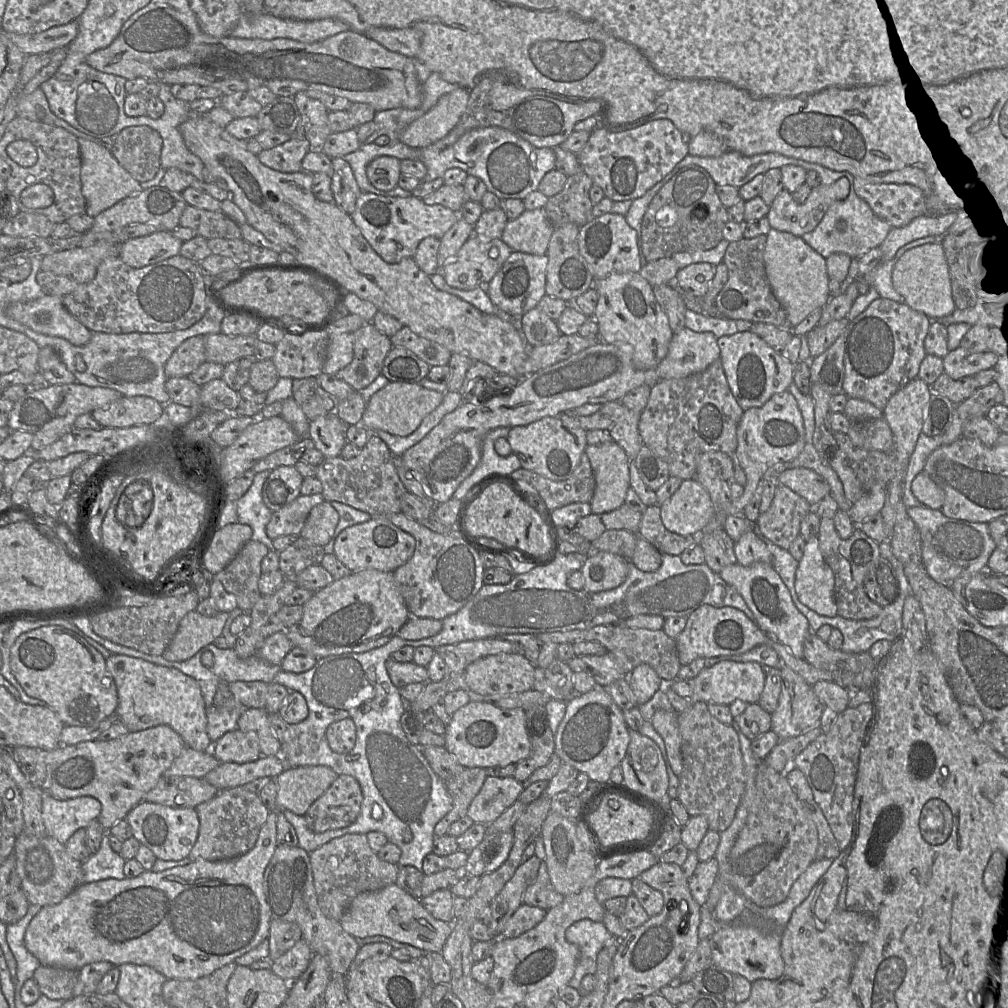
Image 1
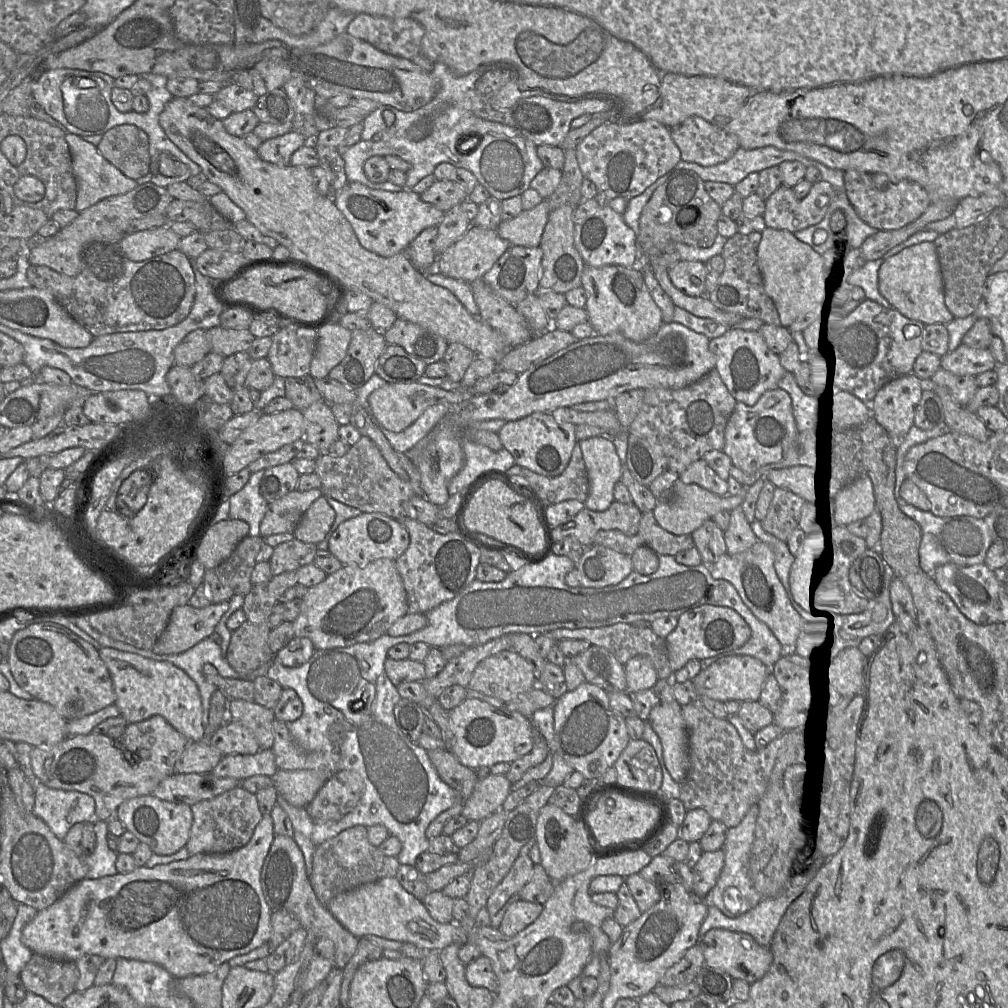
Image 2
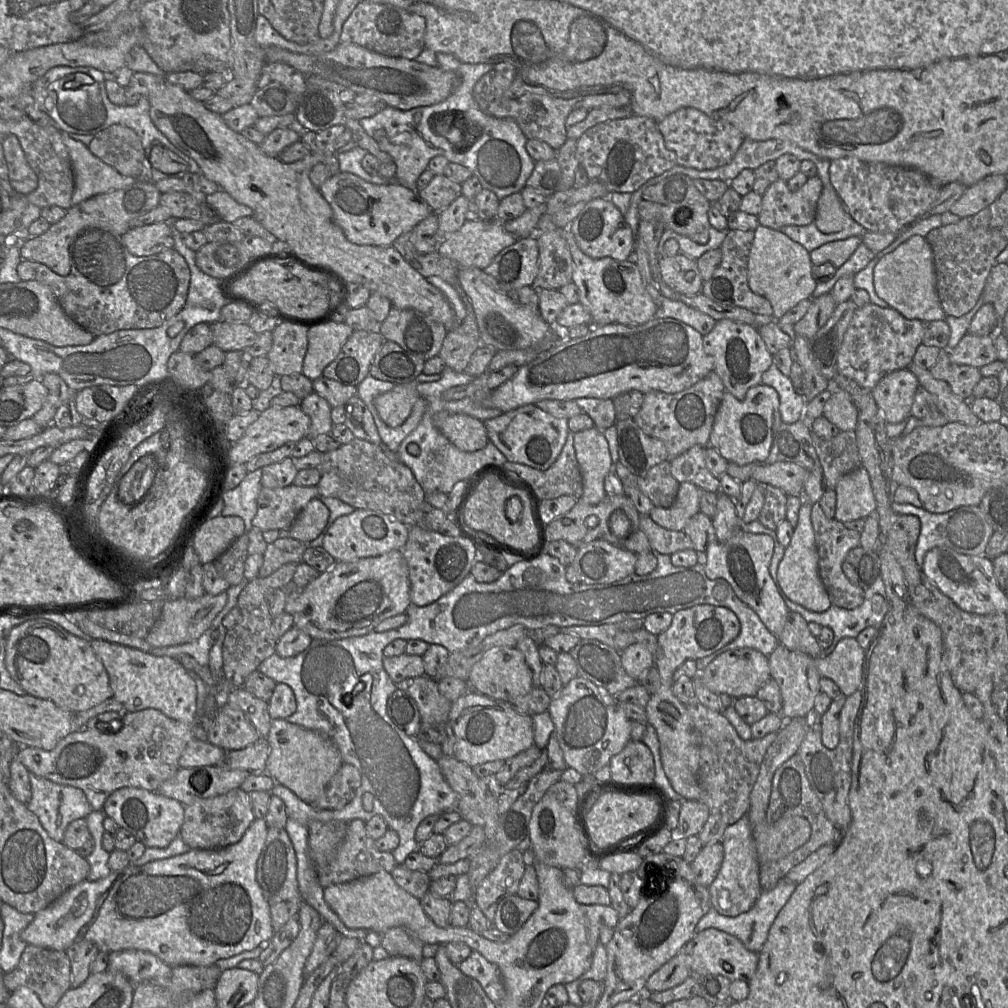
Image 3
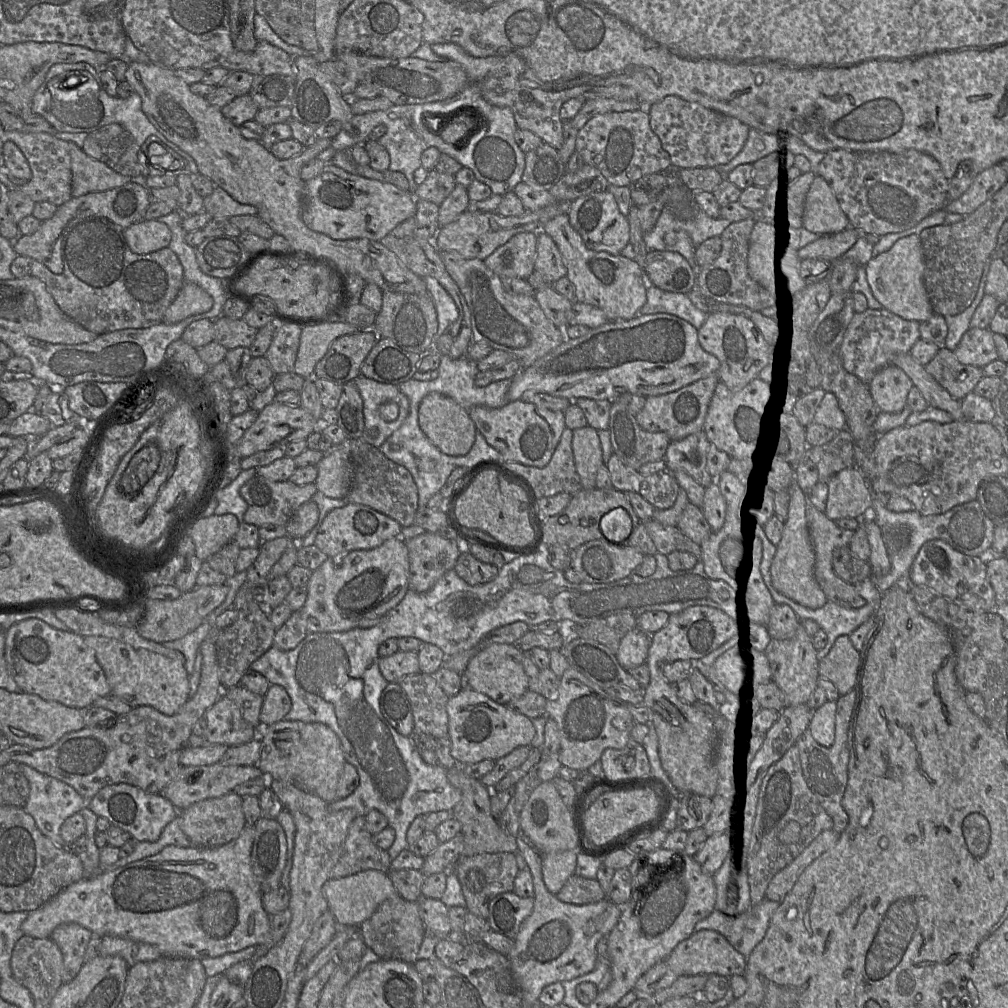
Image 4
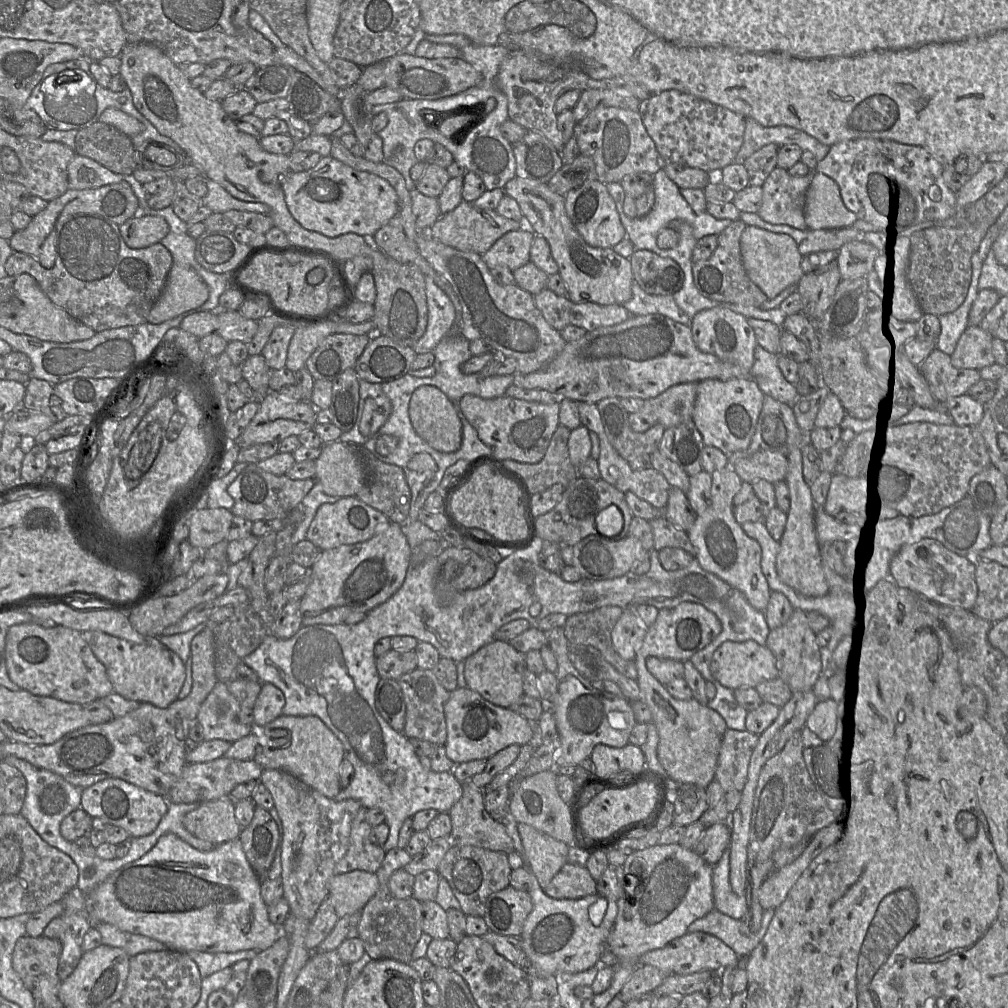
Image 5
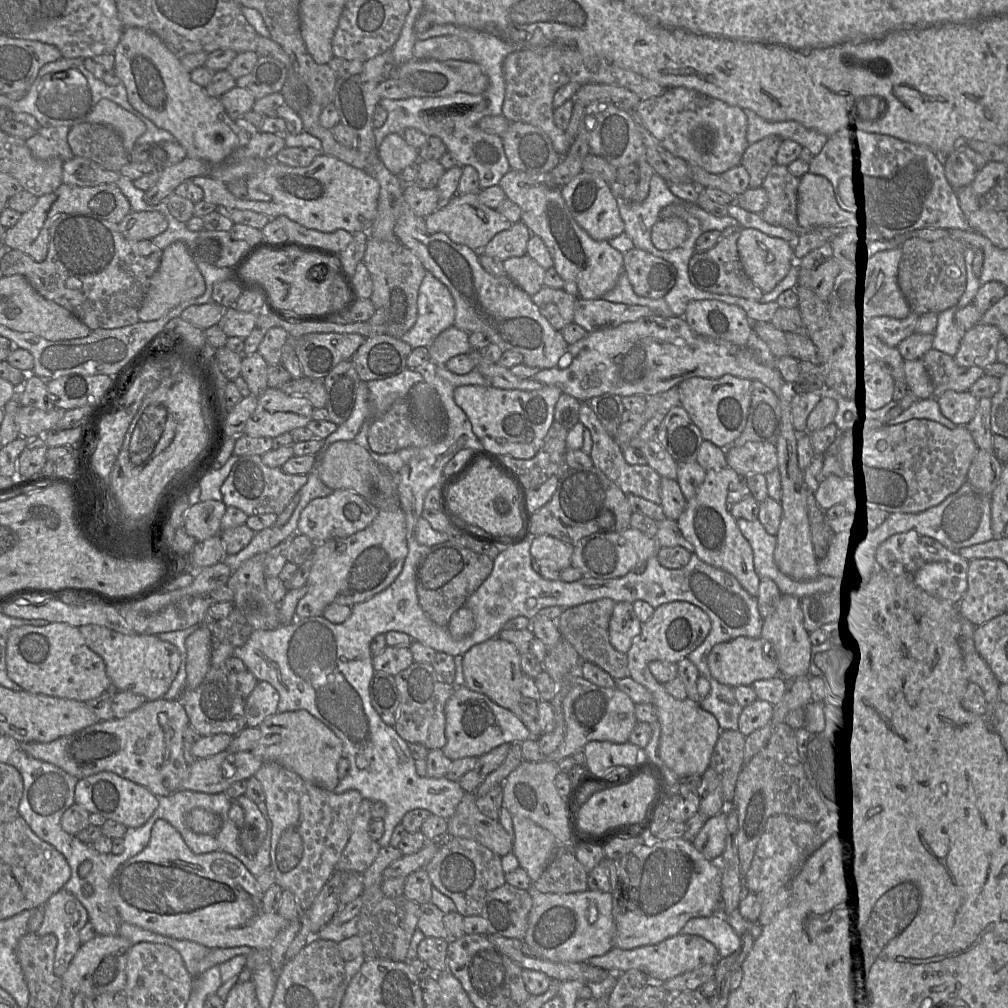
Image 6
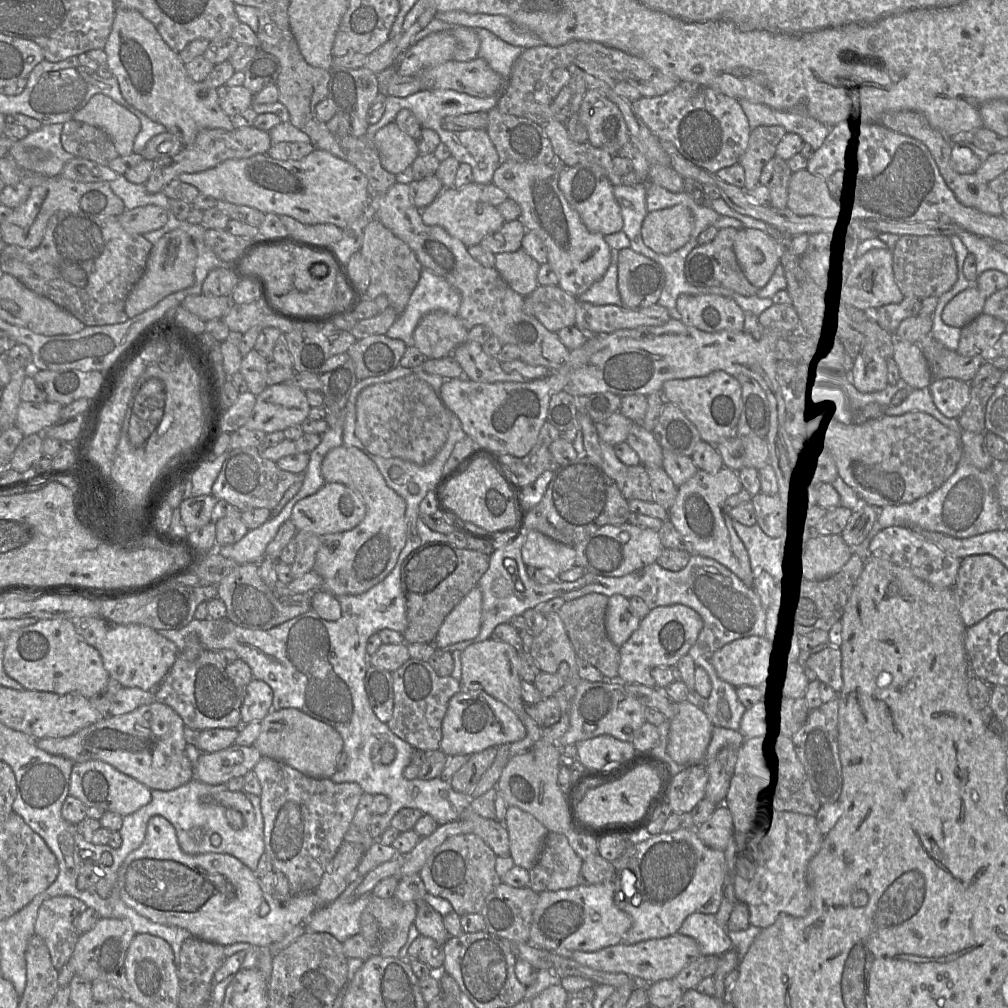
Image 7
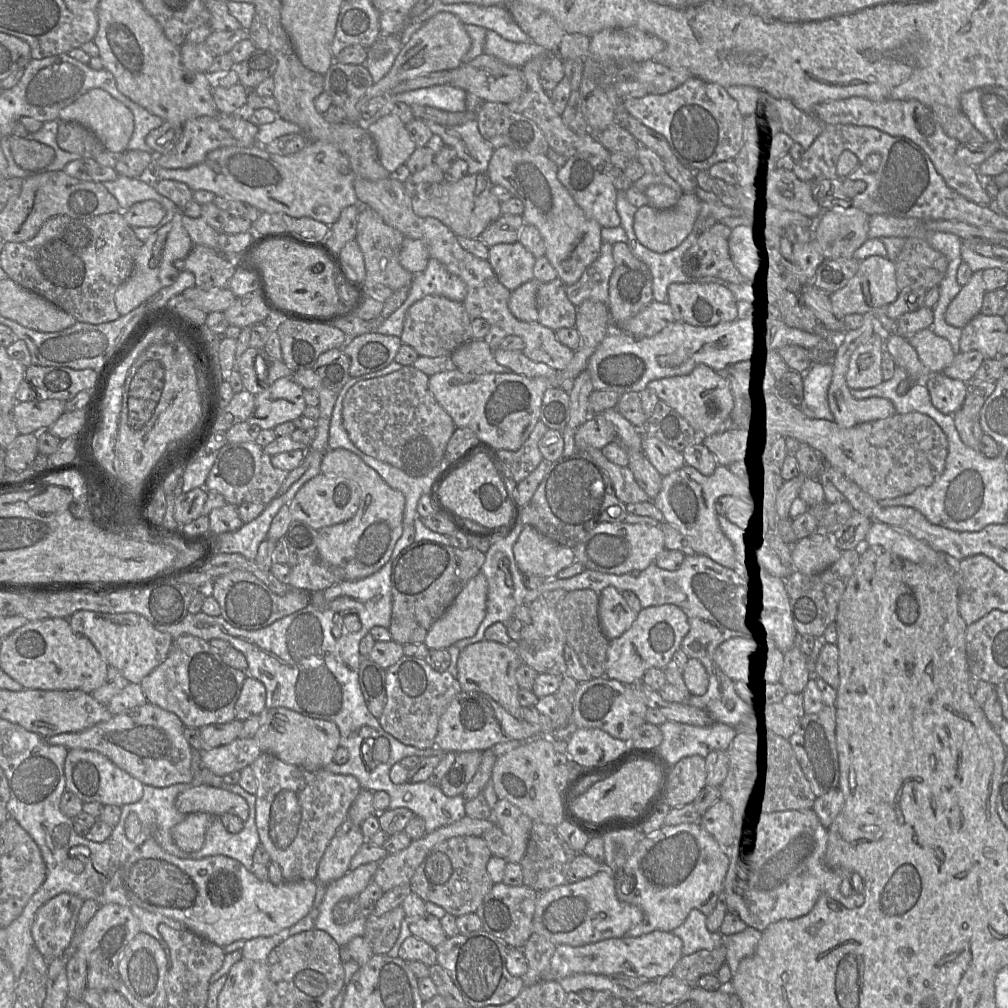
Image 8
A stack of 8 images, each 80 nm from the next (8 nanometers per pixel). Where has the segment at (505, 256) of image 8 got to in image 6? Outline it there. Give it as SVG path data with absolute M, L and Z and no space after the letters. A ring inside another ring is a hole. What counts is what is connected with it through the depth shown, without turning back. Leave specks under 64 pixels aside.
M528 255L512 257L503 261L506 276L529 296L544 287L546 270Z

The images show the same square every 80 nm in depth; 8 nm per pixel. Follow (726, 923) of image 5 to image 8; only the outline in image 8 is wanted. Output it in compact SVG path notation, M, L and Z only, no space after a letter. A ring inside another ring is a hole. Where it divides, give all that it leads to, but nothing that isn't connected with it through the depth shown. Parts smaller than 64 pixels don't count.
M692 909L684 923L671 932L683 942L682 954L690 955L702 949L712 950L722 945L722 934L710 932L706 926L707 916Z

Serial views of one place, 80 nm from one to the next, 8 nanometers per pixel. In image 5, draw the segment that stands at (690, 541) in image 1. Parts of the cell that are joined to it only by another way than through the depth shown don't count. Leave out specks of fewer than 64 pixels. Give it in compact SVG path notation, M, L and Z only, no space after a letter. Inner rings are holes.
M663 515L649 522L653 533L655 550L681 548L696 559L696 550L685 531L669 522Z

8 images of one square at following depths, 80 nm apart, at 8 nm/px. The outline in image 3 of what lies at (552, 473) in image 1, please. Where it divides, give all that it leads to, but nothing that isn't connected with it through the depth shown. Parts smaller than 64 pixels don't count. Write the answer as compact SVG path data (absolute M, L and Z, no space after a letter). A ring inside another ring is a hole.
M535 404L503 412L483 423L489 441L504 454L508 462L524 464L542 471L549 469L557 460L569 433L568 419L556 418Z

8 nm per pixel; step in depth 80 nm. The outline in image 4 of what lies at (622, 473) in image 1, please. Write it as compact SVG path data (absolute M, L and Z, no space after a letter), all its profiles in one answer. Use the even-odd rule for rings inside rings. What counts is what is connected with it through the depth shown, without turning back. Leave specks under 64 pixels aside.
M590 426L573 430L572 452L582 489L596 488L597 471L604 465L597 430Z

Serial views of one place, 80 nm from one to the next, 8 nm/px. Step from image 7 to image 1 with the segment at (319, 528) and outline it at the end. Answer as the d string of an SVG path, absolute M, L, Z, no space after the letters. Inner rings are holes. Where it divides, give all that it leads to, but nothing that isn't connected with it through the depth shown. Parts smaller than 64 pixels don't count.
M372 517L342 530L335 539L333 555L351 572L373 569L393 573L412 557L415 546L415 539L386 517Z

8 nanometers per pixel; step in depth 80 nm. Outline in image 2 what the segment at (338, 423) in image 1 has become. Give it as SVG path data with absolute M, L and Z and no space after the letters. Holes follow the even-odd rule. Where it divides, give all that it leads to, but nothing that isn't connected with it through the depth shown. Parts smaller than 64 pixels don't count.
M325 400L313 403L302 411L306 420L304 439L317 448L320 454L328 454L329 446L339 439L339 424Z

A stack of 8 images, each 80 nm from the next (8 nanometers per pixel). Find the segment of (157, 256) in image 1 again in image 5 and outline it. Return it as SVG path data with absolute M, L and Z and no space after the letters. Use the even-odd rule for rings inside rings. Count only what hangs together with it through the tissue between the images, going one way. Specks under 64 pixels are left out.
M135 215L119 228L124 241L132 249L142 249L160 243L170 230L164 218L153 215Z

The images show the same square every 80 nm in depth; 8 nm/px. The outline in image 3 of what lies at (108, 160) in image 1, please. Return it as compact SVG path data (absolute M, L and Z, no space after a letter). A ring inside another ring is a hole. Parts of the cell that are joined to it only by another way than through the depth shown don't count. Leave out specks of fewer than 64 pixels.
M62 133L74 174L72 205L92 196L104 194L132 185L136 179L124 176L116 169L96 157L82 142Z

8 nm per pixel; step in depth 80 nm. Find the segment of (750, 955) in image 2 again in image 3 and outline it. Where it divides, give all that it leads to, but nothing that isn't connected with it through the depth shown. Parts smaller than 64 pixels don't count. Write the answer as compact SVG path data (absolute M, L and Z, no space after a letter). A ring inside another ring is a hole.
M714 928L695 934L680 952L691 958L691 976L718 974L730 981L742 980L747 983L756 972L759 958L758 953L747 950L738 938Z

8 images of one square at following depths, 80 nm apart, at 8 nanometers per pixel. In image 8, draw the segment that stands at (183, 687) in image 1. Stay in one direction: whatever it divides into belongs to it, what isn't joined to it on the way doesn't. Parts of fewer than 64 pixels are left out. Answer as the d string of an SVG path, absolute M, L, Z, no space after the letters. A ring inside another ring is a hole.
M78 610L68 621L75 632L92 642L110 667L116 668L130 683L135 684L141 684L146 676L166 660L174 640L136 613L110 614Z

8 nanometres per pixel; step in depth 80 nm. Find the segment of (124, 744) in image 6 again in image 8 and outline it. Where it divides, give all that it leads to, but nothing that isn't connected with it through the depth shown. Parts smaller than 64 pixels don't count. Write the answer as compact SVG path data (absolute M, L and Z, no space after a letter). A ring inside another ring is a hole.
M147 702L83 731L62 733L45 740L50 745L61 745L68 750L99 752L144 785L168 787L191 783L194 779L192 747L184 735L184 728L176 714Z

